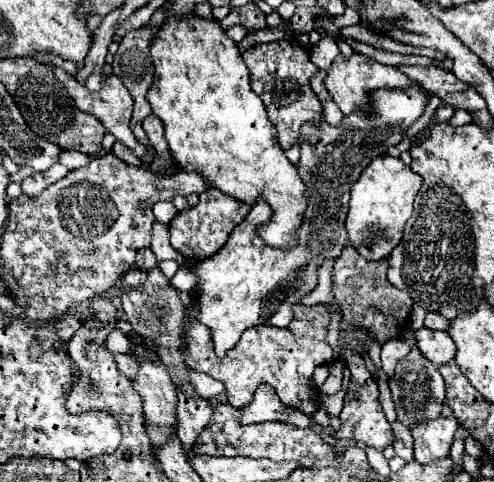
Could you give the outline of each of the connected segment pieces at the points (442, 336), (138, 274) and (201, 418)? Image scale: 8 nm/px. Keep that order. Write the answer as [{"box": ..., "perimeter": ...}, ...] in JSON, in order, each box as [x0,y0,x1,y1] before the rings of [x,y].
[{"box":[416,328,454,364],"perimeter":[[[420,328],[416,332],[416,340],[418,340],[420,352],[434,364],[448,364],[454,360],[454,344],[446,332]]]},{"box":[122,268,148,288],"perimeter":[[[132,268],[124,274],[122,278],[122,288],[134,288],[134,286],[140,286],[144,280],[148,278],[148,272],[146,270],[140,270],[140,268]]]},{"box":[176,390,212,460],"perimeter":[[[178,390],[178,428],[176,428],[176,436],[182,442],[182,448],[186,452],[186,458],[190,460],[194,456],[192,452],[192,444],[196,442],[200,430],[208,424],[210,416],[212,416],[212,406],[210,400],[204,398],[190,398],[184,396]]]}]

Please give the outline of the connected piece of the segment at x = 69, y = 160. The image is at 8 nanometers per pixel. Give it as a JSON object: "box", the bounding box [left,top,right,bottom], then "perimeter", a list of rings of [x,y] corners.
{"box":[58,150,90,170],"perimeter":[[[62,150],[60,156],[58,156],[58,162],[64,164],[68,170],[76,170],[76,168],[82,168],[90,162],[88,156],[76,152],[76,150]]]}

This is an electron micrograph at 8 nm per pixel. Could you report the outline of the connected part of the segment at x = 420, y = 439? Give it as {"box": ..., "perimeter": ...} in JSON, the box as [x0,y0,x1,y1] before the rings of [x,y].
{"box":[412,418,458,464],"perimeter":[[[436,418],[424,424],[418,424],[412,430],[414,436],[414,458],[420,464],[430,464],[440,458],[448,458],[454,434],[458,430],[456,418]]]}

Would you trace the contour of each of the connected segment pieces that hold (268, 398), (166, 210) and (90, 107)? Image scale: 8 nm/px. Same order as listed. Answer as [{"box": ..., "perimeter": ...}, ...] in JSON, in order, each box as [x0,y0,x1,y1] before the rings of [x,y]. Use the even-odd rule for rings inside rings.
[{"box":[240,386,310,428],"perimeter":[[[260,386],[254,392],[252,404],[240,408],[240,424],[260,424],[260,422],[288,422],[296,428],[310,426],[310,418],[304,416],[304,412],[298,412],[298,408],[286,408],[284,402],[272,392],[268,386]]]},{"box":[152,201,178,224],"perimeter":[[[160,201],[154,204],[152,212],[155,219],[158,222],[162,222],[162,224],[168,224],[178,214],[178,210],[174,208],[174,204],[168,201]]]},{"box":[54,68,148,158],"perimeter":[[[54,68],[54,74],[56,74],[56,78],[66,86],[68,94],[72,96],[72,100],[76,102],[76,106],[78,106],[80,110],[84,110],[84,112],[96,116],[96,118],[104,124],[104,128],[106,128],[118,142],[122,142],[124,146],[128,146],[138,158],[144,158],[144,156],[148,154],[148,148],[136,140],[136,136],[132,134],[132,130],[130,130],[130,126],[128,126],[128,124],[130,124],[132,104],[134,104],[134,102],[132,102],[132,96],[130,96],[128,88],[120,82],[120,78],[116,78],[116,76],[112,74],[112,76],[104,78],[104,84],[102,84],[102,90],[100,90],[100,92],[88,92],[82,84],[78,84],[78,80],[76,80],[74,76],[70,76],[70,74],[64,72],[62,68]]]}]

